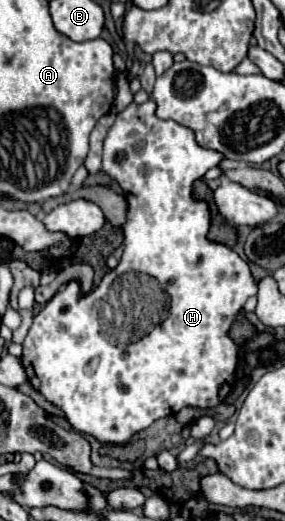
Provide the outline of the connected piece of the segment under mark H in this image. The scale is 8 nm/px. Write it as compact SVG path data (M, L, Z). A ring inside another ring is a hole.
M152 99L142 105L130 103L118 113L104 139L102 169L120 183L128 201L128 223L124 225L124 255L120 265L114 271L108 271L100 285L88 295L82 295L76 281L64 285L36 315L34 325L22 343L22 363L30 383L66 413L68 423L78 433L92 435L96 441L112 445L128 443L138 431L166 415L176 415L184 407L212 409L228 397L238 363L238 347L228 331L246 299L258 291L248 263L230 247L208 241L208 203L192 199L192 183L210 167L216 167L222 155L198 147L192 131L186 127L156 119L154 109L156 105ZM138 325L148 325L148 335L138 339Z

